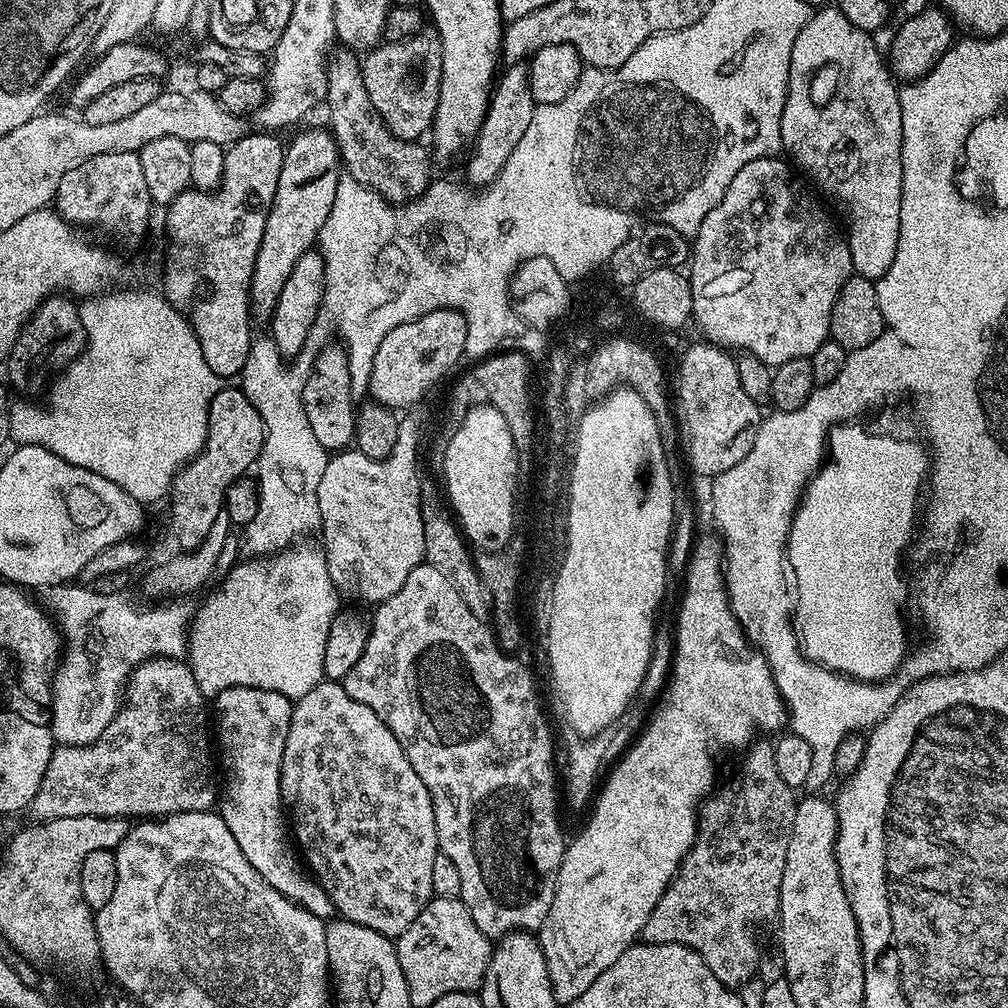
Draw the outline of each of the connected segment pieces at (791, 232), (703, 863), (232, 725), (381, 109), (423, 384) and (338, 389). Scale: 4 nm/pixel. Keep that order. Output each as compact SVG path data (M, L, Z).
M763 156L754 162L746 162L738 174L734 174L734 182L722 194L722 202L702 218L702 226L696 231L696 235L690 244L690 269L687 273L688 281L692 287L692 320L694 324L704 331L703 339L711 342L725 350L740 348L741 353L749 356L762 358L768 367L776 369L782 362L790 362L794 358L809 359L829 339L830 314L834 310L834 302L838 298L838 290L847 282L849 276L853 275L852 259L848 249L848 241L845 233L836 229L836 224L828 220L828 212L804 189L805 181L796 180L797 173L791 163L783 164L776 156Z
M756 742L743 753L740 769L716 791L704 797L698 808L698 827L690 850L680 863L676 877L658 898L642 933L645 944L681 944L694 950L714 970L714 978L733 990L743 984L760 968L760 948L752 933L755 924L775 921L780 911L780 887L786 866L786 850L794 814L798 803L797 793L778 775L774 767L772 744Z
M234 686L222 690L211 701L210 716L214 721L214 744L217 749L220 747L218 764L222 769L218 811L230 834L234 834L238 850L242 850L246 862L250 862L250 866L254 866L254 870L258 870L278 894L310 910L310 914L331 917L334 909L326 890L322 890L302 863L290 839L286 809L280 798L282 750L290 728L292 704L270 690Z
M421 30L415 32L408 40L393 40L391 42L381 42L371 49L363 57L360 65L360 77L366 82L366 94L370 94L370 102L374 106L374 110L382 118L382 122L386 125L393 134L395 134L400 140L411 140L413 142L421 139L420 135L427 133L432 127L432 119L436 113L436 107L440 101L440 83L442 82L442 50L440 49L440 36L435 30Z
M453 308L434 310L414 322L406 322L402 326L394 326L386 338L382 338L382 346L374 354L374 370L366 385L371 399L377 404L385 404L393 410L408 410L411 404L416 404L459 360L465 359L464 346L466 340L466 322L464 315L455 312Z
M343 347L324 348L315 353L308 381L302 390L302 406L306 410L306 422L314 430L314 438L323 448L344 450L356 435L356 408L352 404L354 385L348 369L348 355Z

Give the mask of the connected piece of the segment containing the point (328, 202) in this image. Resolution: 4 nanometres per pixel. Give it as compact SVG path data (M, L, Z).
M327 127L324 128L308 128L305 132L300 132L292 141L287 141L284 149L284 161L282 162L282 174L278 174L278 190L274 190L274 202L270 206L270 214L266 218L266 230L262 230L262 244L258 246L258 258L254 258L254 266L252 267L251 280L248 283L248 299L250 301L250 312L253 317L264 316L271 317L276 303L278 302L278 294L282 294L282 286L286 286L286 278L290 278L290 270L294 270L294 266L298 262L298 258L302 258L302 254L306 254L317 243L322 228L322 222L326 220L326 214L330 214L330 206L334 204L334 194L338 188L338 182L342 175L342 161L340 152L336 148L336 139L332 136L331 131Z

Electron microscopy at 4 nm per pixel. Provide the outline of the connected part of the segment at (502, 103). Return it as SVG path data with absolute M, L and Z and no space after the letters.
M524 62L508 64L505 69L495 81L484 121L467 153L467 156L469 155L467 183L472 186L483 186L498 178L502 166L506 166L506 158L510 158L522 134L526 134L526 126L530 126L530 118L534 118L537 103L530 90L528 64Z

